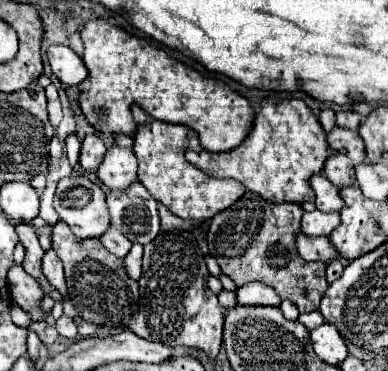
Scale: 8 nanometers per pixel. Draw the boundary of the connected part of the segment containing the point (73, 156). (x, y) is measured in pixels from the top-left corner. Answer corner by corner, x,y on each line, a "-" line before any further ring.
69,135
69,137
67,137
67,141
65,141
65,145
67,145
67,153
69,153
69,163
71,163
71,167
75,167
75,165
79,163
81,141
79,141
75,135

